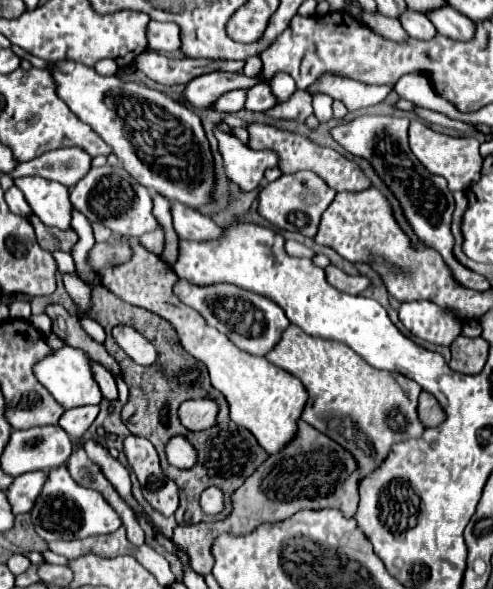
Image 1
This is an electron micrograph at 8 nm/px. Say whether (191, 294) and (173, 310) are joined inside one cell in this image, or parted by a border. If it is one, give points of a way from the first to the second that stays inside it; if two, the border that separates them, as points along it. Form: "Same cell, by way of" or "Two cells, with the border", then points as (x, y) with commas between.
Two cells, with the border (179, 278), (173, 286), (174, 295), (182, 303), (195, 309), (201, 314), (201, 318), (204, 318), (212, 327), (215, 327)

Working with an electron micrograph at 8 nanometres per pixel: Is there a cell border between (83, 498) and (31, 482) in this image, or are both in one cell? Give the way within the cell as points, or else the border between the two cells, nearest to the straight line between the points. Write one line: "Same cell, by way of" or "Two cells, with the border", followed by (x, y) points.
Two cells, with the border (31, 512), (31, 510), (34, 508), (35, 500), (39, 497), (39, 492), (42, 492), (43, 484), (46, 484), (48, 471)

